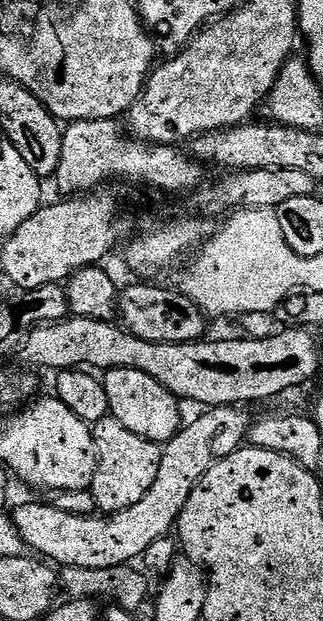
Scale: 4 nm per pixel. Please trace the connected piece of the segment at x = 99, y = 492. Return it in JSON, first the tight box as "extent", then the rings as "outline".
{"extent":[88,416,163,514],"outline":[[[105,416],[92,426],[94,449],[96,450],[96,474],[88,489],[94,495],[94,506],[99,513],[109,514],[128,510],[128,506],[136,506],[148,490],[152,490],[152,482],[156,482],[156,474],[160,474],[163,445],[153,444],[148,438],[140,438],[140,434],[132,434],[115,416]]]}

